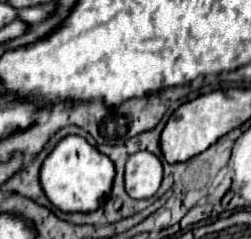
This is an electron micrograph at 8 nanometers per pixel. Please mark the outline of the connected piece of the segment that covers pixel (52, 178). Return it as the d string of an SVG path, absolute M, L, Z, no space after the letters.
M68 134L46 156L40 168L40 184L48 200L62 212L92 212L108 198L114 180L114 164L108 156L98 152L86 138Z

